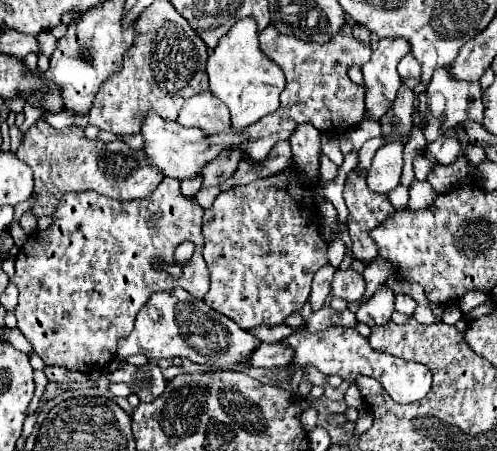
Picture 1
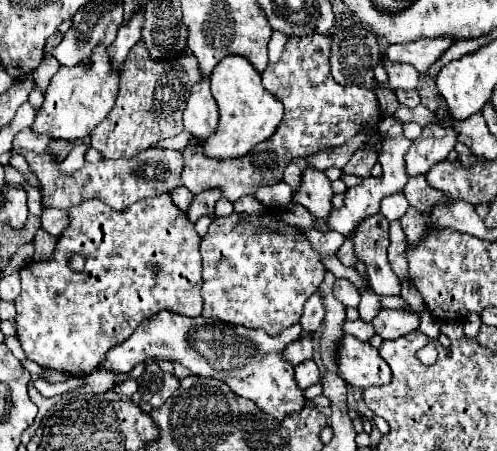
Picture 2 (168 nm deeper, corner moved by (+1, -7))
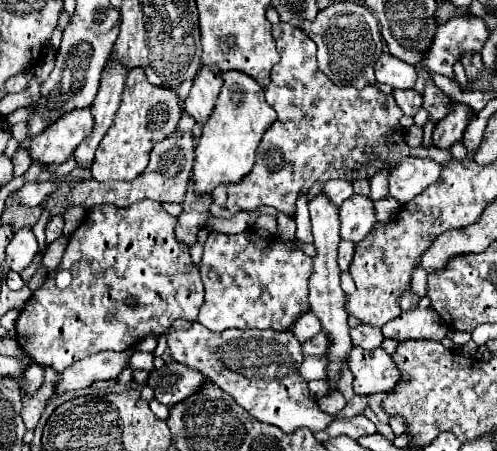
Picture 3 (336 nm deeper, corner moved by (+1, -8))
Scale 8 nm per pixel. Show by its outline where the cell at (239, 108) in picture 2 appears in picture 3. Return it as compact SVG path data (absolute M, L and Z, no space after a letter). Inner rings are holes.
M224 72L224 90L218 94L216 106L202 126L202 136L196 146L196 162L192 182L196 194L210 194L220 184L240 182L254 166L256 148L262 134L276 120L276 112L264 100L264 88L244 72ZM238 88L238 90L236 90Z

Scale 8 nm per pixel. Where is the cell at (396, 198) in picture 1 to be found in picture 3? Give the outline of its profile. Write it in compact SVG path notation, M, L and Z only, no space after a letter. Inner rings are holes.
M390 196L374 202L374 210L376 210L376 218L378 222L388 222L392 218L396 218L396 214L400 212L400 204L394 202Z

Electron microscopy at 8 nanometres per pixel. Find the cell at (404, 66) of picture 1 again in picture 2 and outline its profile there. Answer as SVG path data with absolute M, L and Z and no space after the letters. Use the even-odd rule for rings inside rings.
M402 63L388 65L386 73L388 73L388 87L392 89L416 89L420 77L412 65L402 65Z

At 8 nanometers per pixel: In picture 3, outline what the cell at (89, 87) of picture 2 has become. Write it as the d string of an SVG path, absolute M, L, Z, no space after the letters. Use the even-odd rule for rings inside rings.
M90 108L68 112L30 142L28 154L42 166L58 166L72 156L86 136L90 136L92 126L94 118Z

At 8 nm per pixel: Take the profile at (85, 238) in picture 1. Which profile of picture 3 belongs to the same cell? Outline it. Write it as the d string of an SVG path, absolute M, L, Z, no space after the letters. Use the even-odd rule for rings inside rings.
M152 200L136 202L128 208L116 208L110 204L92 208L86 214L84 222L70 236L70 242L58 266L70 270L70 288L58 290L54 284L54 274L48 274L44 286L32 294L16 320L16 340L22 350L36 364L52 366L56 372L62 372L70 364L96 352L130 350L148 334L158 336L168 332L172 322L178 318L196 320L204 300L202 278L198 266L194 266L190 260L190 248L174 238L174 226L176 218L166 214L162 206ZM128 296L134 296L138 300L136 308L130 308L126 304Z

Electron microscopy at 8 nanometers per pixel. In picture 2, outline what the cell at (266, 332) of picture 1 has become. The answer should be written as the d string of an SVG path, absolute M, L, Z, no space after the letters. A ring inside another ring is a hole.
M358 319L358 321L346 321L344 323L344 333L346 335L354 335L360 341L368 341L374 335L374 327L370 323L364 323L362 319Z

